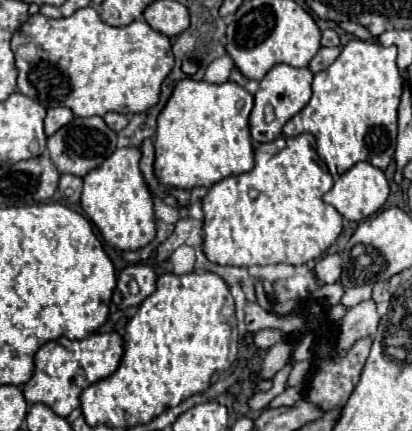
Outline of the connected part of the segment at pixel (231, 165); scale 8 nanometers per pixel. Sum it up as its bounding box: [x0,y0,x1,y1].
[155,78,253,190]

